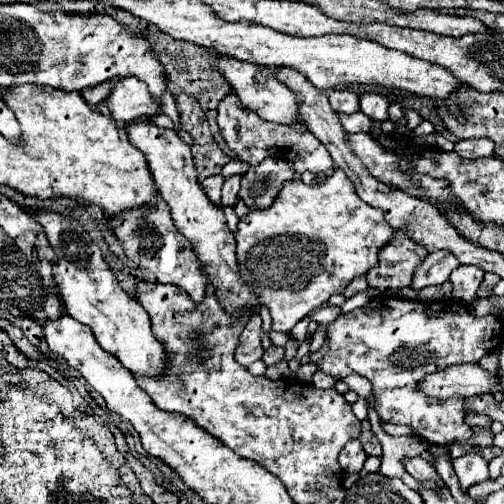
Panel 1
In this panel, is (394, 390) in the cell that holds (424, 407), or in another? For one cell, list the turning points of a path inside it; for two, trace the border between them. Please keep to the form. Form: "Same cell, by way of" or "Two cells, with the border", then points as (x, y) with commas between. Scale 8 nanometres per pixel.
Same cell, by way of (410, 398)

